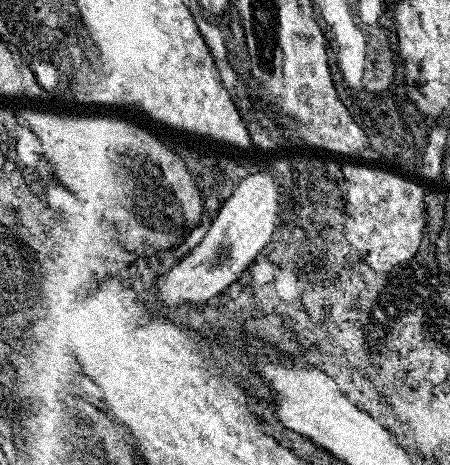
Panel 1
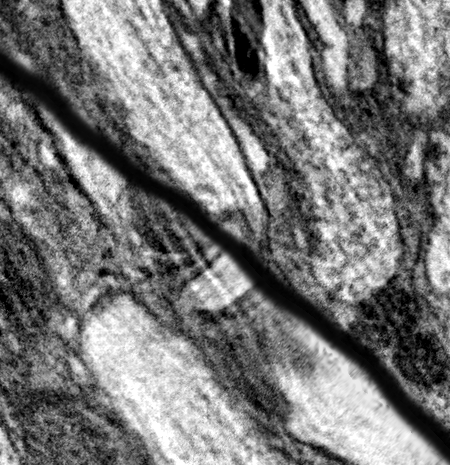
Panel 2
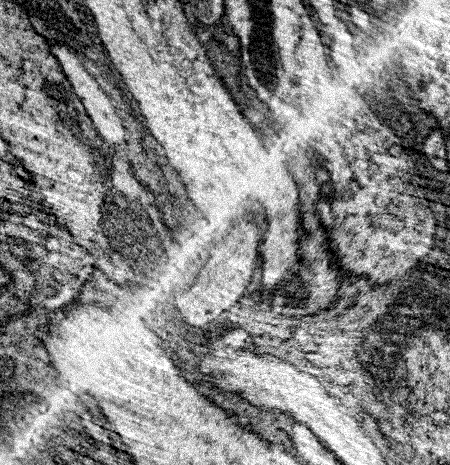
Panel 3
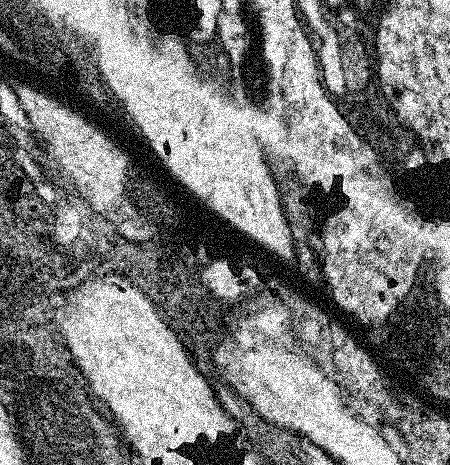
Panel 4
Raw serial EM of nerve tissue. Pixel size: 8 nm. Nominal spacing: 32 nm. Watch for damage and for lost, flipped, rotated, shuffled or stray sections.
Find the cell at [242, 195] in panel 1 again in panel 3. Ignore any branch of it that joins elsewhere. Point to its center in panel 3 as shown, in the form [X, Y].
[229, 273]

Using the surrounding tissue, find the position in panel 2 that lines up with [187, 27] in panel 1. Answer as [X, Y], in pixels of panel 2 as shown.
[165, 36]

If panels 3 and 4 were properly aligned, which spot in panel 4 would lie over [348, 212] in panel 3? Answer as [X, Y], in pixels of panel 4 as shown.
[341, 247]

